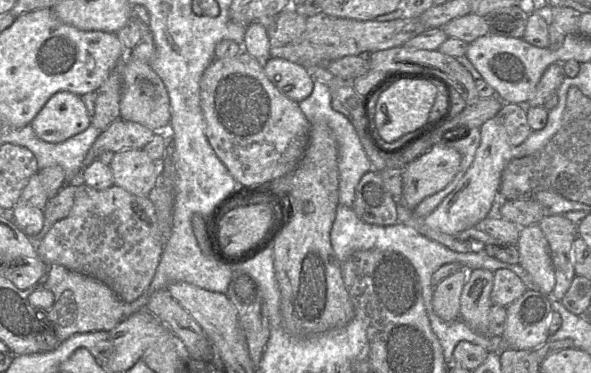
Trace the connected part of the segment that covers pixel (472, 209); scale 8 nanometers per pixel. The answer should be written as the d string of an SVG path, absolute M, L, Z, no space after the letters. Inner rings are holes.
M494 117L480 127L480 134L480 144L471 166L454 190L424 218L429 228L453 235L475 227L489 215L496 214L496 206L501 201L499 198L501 175L506 165L514 158L514 147L509 144L505 129Z

